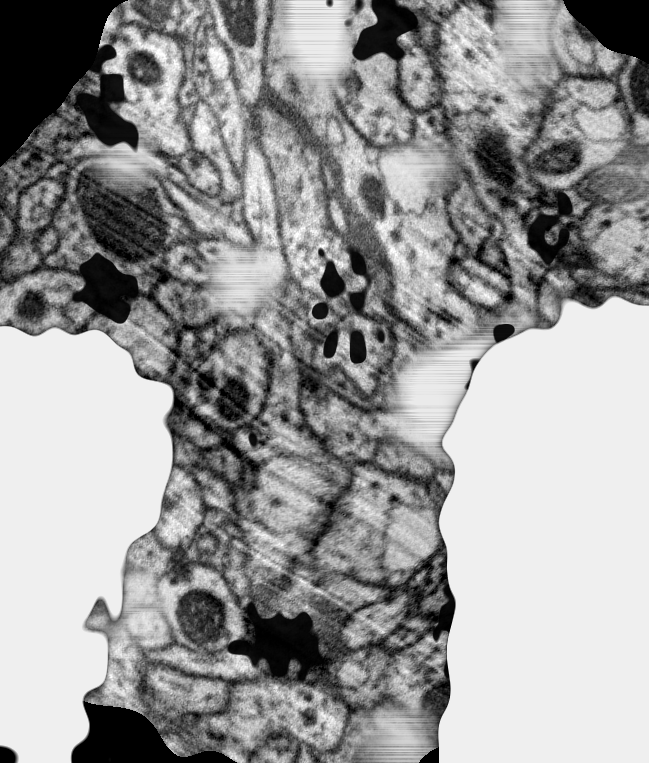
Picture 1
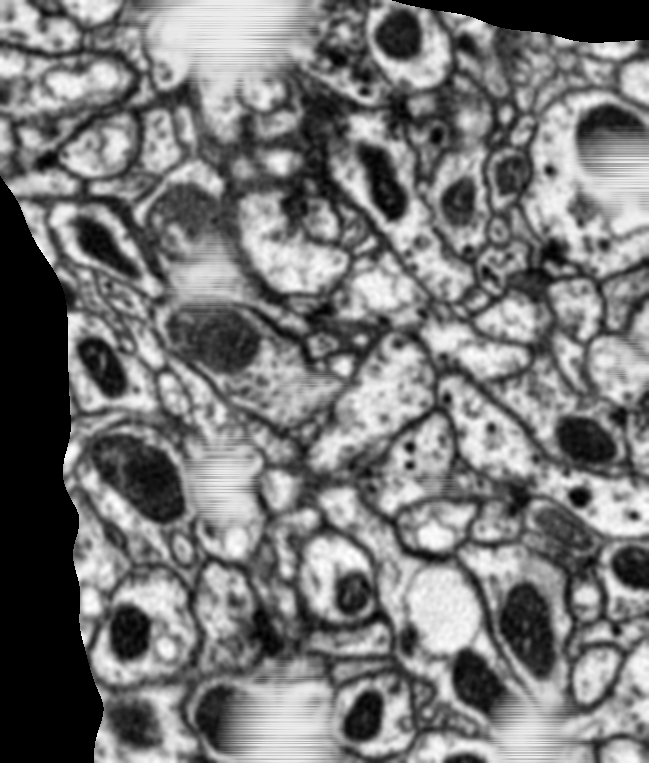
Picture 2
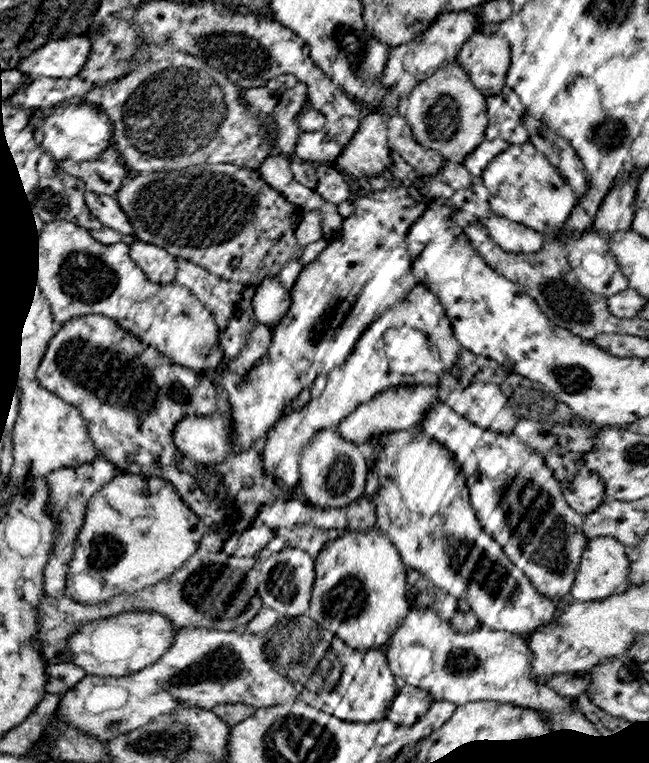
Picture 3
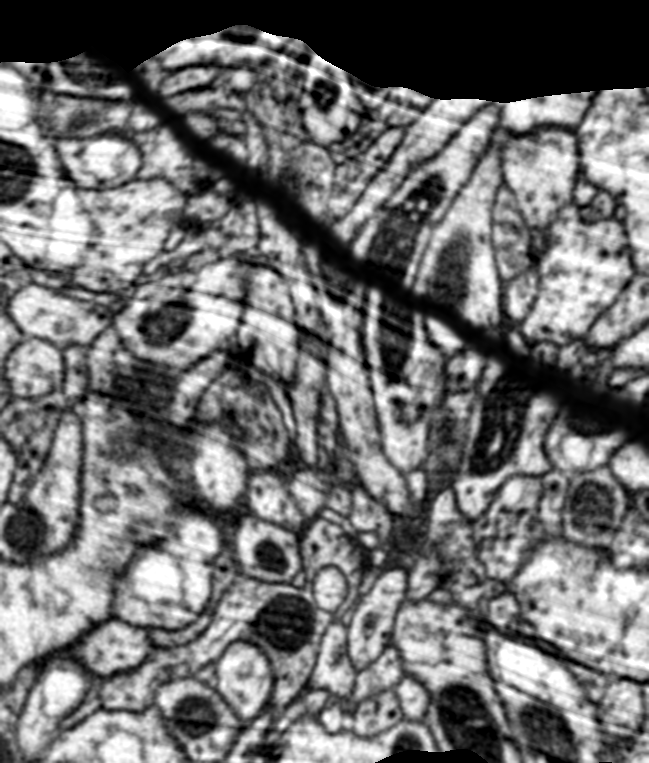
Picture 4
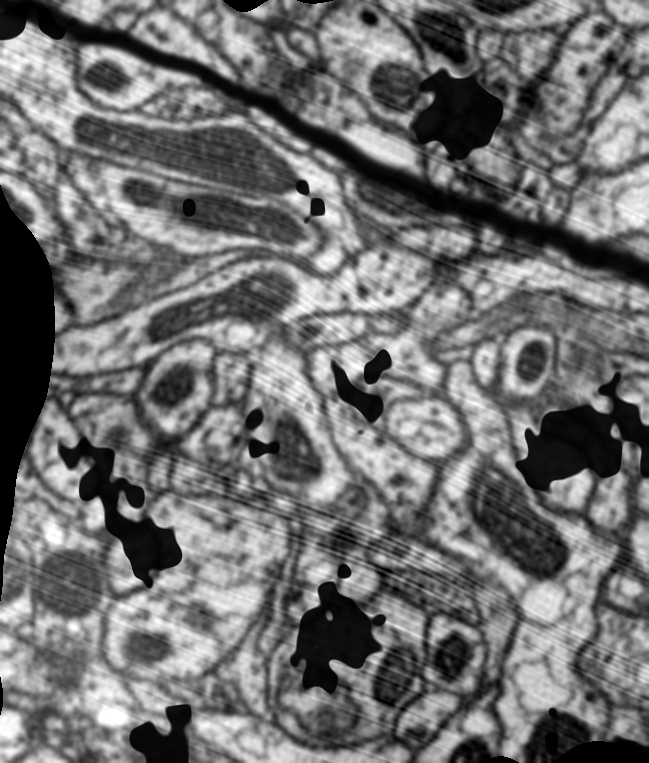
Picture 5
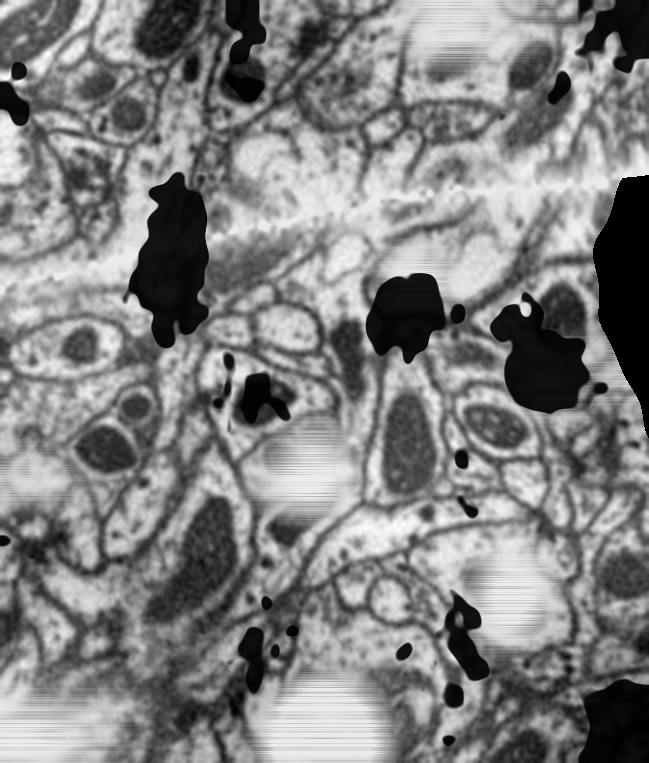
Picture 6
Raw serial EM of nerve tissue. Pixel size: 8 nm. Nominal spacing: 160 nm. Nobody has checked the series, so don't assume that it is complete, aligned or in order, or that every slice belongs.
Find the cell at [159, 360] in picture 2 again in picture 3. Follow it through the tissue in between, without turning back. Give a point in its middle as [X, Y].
[103, 206]

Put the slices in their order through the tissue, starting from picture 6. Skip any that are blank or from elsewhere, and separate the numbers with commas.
6, 5, 4, 1, 2, 3

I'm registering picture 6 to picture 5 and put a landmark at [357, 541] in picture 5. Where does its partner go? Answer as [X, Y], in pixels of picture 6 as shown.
[349, 575]

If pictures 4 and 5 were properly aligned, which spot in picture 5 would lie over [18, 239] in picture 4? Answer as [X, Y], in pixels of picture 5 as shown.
[222, 638]

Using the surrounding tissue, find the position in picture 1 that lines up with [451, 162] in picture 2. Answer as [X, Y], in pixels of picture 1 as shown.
[553, 142]

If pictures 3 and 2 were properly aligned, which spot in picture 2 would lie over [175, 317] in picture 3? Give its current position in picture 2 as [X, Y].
[181, 433]

